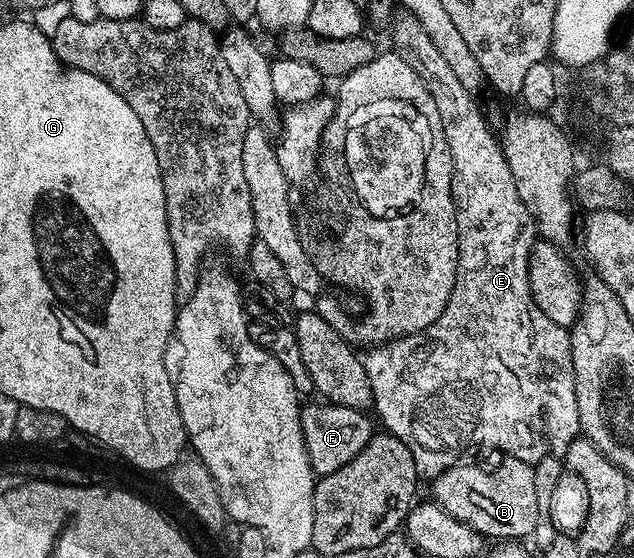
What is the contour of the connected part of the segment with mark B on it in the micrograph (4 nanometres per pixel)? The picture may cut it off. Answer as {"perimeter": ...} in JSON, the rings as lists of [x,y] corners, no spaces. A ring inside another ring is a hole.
{"perimeter":[[[514,459],[504,460],[504,465],[499,465],[496,469],[482,469],[479,465],[462,465],[456,463],[449,469],[435,474],[430,482],[431,493],[434,504],[440,505],[449,516],[465,523],[474,533],[487,537],[499,537],[495,539],[527,539],[534,534],[541,522],[539,516],[539,493],[541,486],[535,480],[535,471],[532,466],[525,461]]]}

